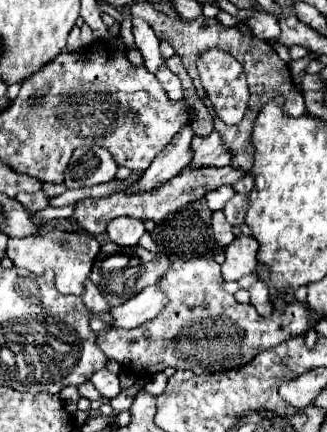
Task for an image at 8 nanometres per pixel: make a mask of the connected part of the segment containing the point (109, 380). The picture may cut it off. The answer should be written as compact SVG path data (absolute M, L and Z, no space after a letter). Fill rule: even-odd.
M107 368L95 372L93 378L91 378L91 382L93 382L95 388L97 388L105 398L109 398L109 400L115 398L115 396L121 392L121 386L119 386L119 378L117 378L117 374L109 372Z

